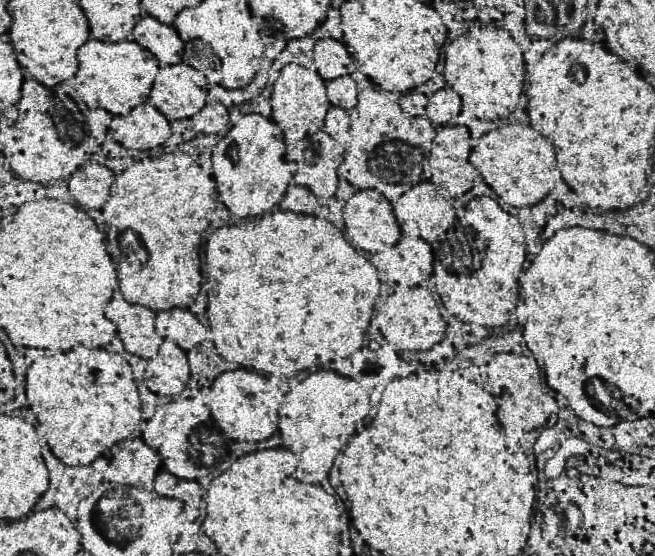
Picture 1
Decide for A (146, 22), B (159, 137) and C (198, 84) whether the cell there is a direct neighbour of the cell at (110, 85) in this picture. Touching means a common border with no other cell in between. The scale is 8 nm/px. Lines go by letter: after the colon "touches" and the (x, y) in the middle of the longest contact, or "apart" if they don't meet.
A: touches (146, 49)
B: touches (128, 110)
C: touches (152, 84)

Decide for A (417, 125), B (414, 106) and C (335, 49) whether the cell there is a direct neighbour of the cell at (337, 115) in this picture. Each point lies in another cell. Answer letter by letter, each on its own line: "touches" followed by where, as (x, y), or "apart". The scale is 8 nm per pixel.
A: touches (348, 127)
B: apart
C: apart

